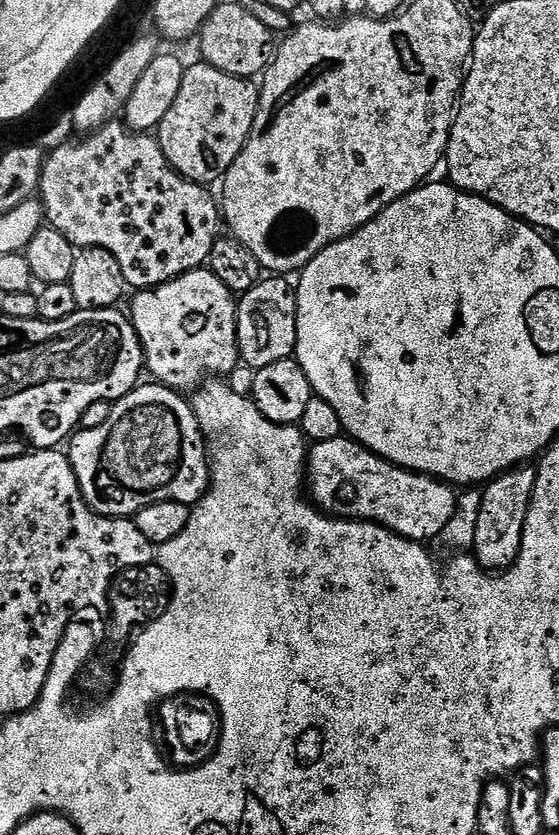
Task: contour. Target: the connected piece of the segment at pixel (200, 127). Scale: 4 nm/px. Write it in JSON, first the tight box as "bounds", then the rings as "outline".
{"bounds":[158,62,260,186],"outline":[[[203,62],[185,67],[182,90],[178,90],[174,106],[170,106],[158,129],[162,154],[178,174],[205,186],[223,181],[256,121],[260,88],[252,84],[251,79],[231,76]]]}

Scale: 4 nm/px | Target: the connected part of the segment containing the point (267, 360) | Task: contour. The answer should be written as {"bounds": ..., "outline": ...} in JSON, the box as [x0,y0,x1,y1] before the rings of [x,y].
{"bounds":[236,278,296,370],"outline":[[[263,278],[249,292],[239,297],[236,306],[236,337],[240,347],[241,361],[252,370],[271,366],[274,362],[289,359],[296,350],[296,293],[293,285],[284,278]]]}

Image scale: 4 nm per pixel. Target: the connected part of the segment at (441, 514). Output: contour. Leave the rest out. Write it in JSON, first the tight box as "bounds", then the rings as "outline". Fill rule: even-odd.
{"bounds":[306,435,458,542],"outline":[[[347,435],[311,445],[306,461],[306,488],[313,505],[329,516],[345,520],[369,520],[371,524],[381,524],[394,534],[417,542],[435,541],[443,534],[446,524],[454,517],[458,497],[453,485],[434,476],[411,472],[409,468],[399,468]]]}

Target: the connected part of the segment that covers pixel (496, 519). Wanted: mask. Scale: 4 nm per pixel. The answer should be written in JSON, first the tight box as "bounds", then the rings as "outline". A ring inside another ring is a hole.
{"bounds":[472,466,537,570],"outline":[[[521,466],[511,472],[503,472],[495,480],[483,485],[482,504],[478,512],[472,548],[477,564],[485,570],[507,570],[518,558],[522,546],[522,534],[526,526],[526,514],[536,485],[537,469]]]}

